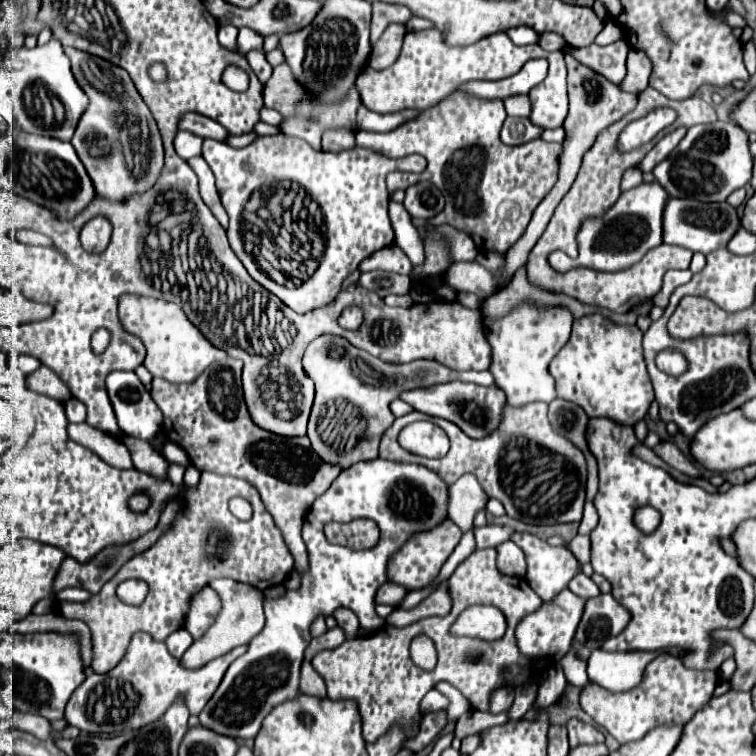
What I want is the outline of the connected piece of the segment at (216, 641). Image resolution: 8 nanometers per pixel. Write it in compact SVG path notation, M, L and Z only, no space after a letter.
M217 579L211 583L211 587L221 595L223 601L223 609L217 617L217 621L211 625L211 629L199 639L195 641L185 655L179 659L179 663L187 669L197 669L201 665L205 665L207 661L231 651L237 645L247 645L265 625L265 615L263 615L263 593L251 585L243 585L231 579Z

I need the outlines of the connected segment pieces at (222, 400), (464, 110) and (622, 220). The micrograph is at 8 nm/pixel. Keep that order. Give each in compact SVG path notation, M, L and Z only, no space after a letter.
M229 357L223 363L207 367L193 383L175 385L165 379L153 379L151 397L163 413L163 433L185 449L199 471L241 477L257 487L263 505L283 533L295 559L295 569L303 573L307 571L307 549L301 539L303 517L307 507L337 479L341 467L325 463L311 449L307 437L287 439L255 427L243 399L241 367L239 359Z
M453 91L435 107L419 113L389 133L357 131L357 145L381 151L391 159L419 153L427 159L423 173L393 171L387 179L389 194L419 181L433 181L441 187L445 209L435 221L453 221L453 227L471 235L477 249L497 249L505 253L525 231L535 207L551 191L559 173L559 143L535 139L509 147L501 143L499 131L507 113L501 99L479 99Z
M655 181L623 191L615 205L601 217L589 217L581 223L577 231L577 265L585 265L595 271L619 271L637 263L649 249L663 243L661 217L667 199L667 191L663 191L663 187L659 187Z

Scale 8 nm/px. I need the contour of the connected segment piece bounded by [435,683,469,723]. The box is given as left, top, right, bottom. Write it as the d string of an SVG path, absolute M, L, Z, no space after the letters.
M439 683L439 685L435 685L441 693L445 693L447 697L449 697L449 707L447 707L448 714L448 723L456 721L459 716L463 715L467 709L469 709L469 703L467 703L467 699L457 691L457 689L453 689L453 687L449 687L447 683Z

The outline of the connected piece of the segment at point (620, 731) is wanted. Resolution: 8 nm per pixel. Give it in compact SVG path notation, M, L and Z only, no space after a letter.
M663 651L645 667L639 687L623 693L613 693L589 681L581 689L579 703L581 709L593 717L595 723L605 727L623 745L643 739L643 735L661 725L685 725L691 715L695 715L695 711L711 699L715 683L717 675L713 675L713 671L687 669L683 667L683 663L679 663L679 659Z

